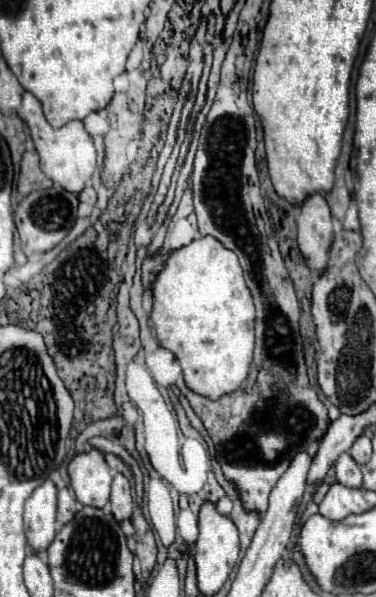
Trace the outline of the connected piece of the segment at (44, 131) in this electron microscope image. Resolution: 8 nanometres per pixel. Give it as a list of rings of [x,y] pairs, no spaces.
[[[25,91],[23,93],[23,103],[21,107],[17,109],[17,115],[23,119],[23,123],[29,127],[31,131],[31,139],[35,143],[35,149],[39,153],[39,159],[41,159],[41,169],[43,173],[53,181],[53,183],[59,183],[65,191],[71,191],[71,193],[79,193],[91,179],[93,171],[95,171],[95,159],[97,159],[97,153],[95,153],[95,145],[93,145],[93,139],[91,135],[87,133],[83,121],[69,121],[67,125],[63,125],[61,129],[55,129],[49,125],[49,121],[45,119],[43,115],[43,107],[41,107],[41,101]]]

